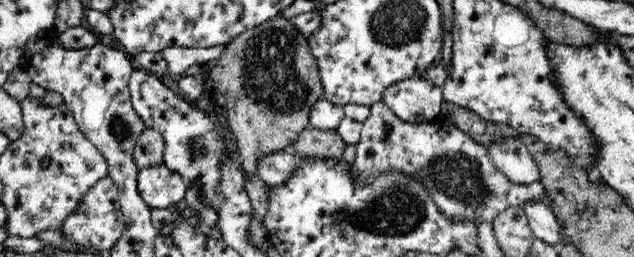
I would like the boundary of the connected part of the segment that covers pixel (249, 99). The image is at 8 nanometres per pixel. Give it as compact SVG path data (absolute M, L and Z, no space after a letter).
M282 16L268 20L236 36L225 46L224 55L209 65L207 77L214 81L226 126L232 133L239 155L234 158L237 168L245 174L256 176L258 160L270 154L284 151L293 145L300 133L309 125L309 114L314 103L323 96L318 64L312 55L308 38L294 24Z

